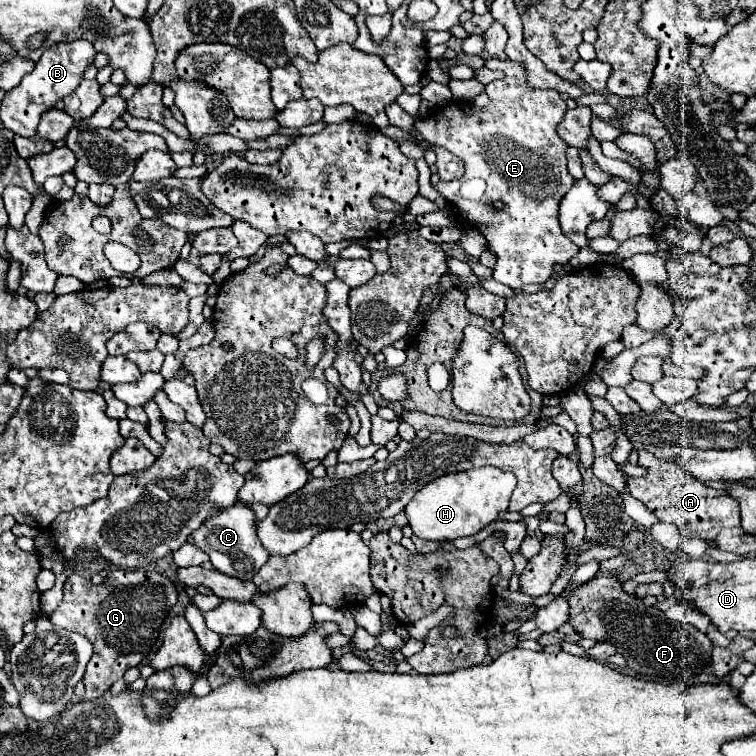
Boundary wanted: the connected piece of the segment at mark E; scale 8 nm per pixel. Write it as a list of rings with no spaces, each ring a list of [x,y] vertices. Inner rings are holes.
[[[487,58],[485,66],[489,70],[503,72],[501,78],[487,84],[489,106],[477,108],[471,102],[449,102],[437,110],[433,110],[427,118],[415,120],[415,130],[419,136],[429,144],[441,144],[451,154],[463,160],[465,174],[459,180],[443,182],[439,180],[433,188],[443,194],[443,198],[455,208],[455,212],[465,220],[465,228],[477,228],[487,244],[489,250],[497,256],[493,278],[507,284],[515,292],[521,290],[525,284],[533,282],[547,282],[553,274],[553,264],[567,264],[577,252],[575,246],[559,228],[559,202],[573,186],[576,179],[568,175],[567,158],[565,150],[567,144],[557,134],[557,124],[561,122],[567,106],[561,94],[553,88],[531,88],[527,84],[525,66],[513,60],[499,60]],[[501,200],[503,208],[493,208],[493,202]]]

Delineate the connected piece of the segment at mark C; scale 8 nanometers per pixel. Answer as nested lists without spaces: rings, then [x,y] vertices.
[[[235,502],[235,506],[231,506],[229,510],[217,510],[217,514],[209,516],[203,526],[193,532],[193,542],[197,548],[209,554],[215,570],[243,580],[251,580],[257,570],[269,560],[269,552],[261,546],[261,540],[257,538],[255,512],[251,510],[251,506],[245,506],[241,502]]]

